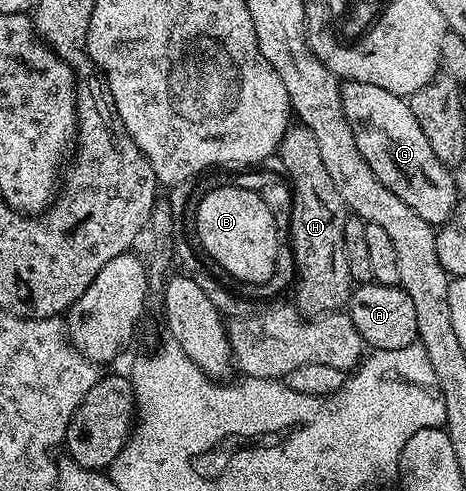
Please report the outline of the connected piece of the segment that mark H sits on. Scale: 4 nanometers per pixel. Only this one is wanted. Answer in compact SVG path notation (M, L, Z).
M292 124L281 139L277 156L285 163L286 176L291 186L291 245L295 248L295 269L299 272L299 290L293 298L294 304L304 314L322 315L342 310L350 302L353 282L349 275L349 258L345 255L345 219L349 210L345 199L341 199L341 191L333 184L325 162L321 159L321 150L317 147L317 139L313 139L313 131L304 125Z

